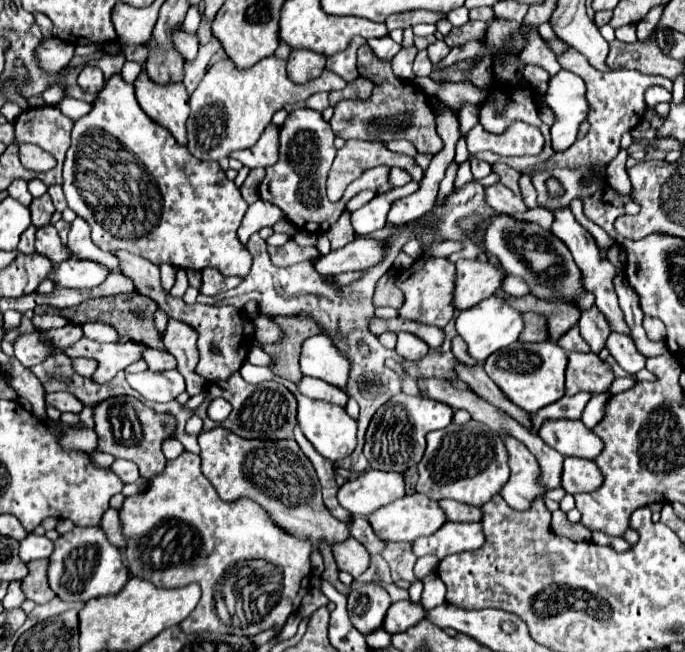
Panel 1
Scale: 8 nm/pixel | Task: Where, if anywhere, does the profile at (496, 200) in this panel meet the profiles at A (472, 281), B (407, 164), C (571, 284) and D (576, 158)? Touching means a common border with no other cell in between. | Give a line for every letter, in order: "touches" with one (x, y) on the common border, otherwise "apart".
A: apart
B: apart
C: touches (503, 213)
D: apart

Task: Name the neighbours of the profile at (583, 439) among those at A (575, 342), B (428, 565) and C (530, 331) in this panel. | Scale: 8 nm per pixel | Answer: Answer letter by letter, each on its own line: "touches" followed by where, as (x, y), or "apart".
A: apart
B: apart
C: apart

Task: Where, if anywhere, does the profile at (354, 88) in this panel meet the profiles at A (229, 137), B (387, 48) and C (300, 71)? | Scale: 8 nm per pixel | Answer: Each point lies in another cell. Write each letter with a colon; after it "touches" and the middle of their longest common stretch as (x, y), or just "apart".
A: touches (337, 89)
B: apart
C: apart

